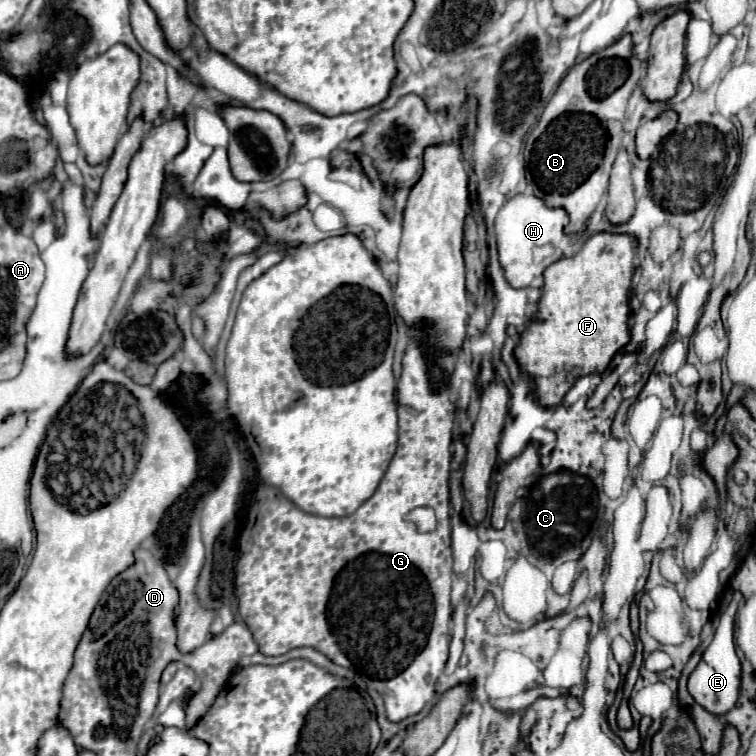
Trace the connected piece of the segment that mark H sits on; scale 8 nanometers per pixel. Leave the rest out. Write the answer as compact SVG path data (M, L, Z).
M518 193L502 205L496 215L496 239L500 263L512 287L530 287L552 263L578 253L582 244L579 244L576 238L586 239L589 233L584 230L578 234L567 234L564 231L566 223L568 213L564 213L564 209L552 209L544 205L544 201L540 201L540 197L536 195Z

